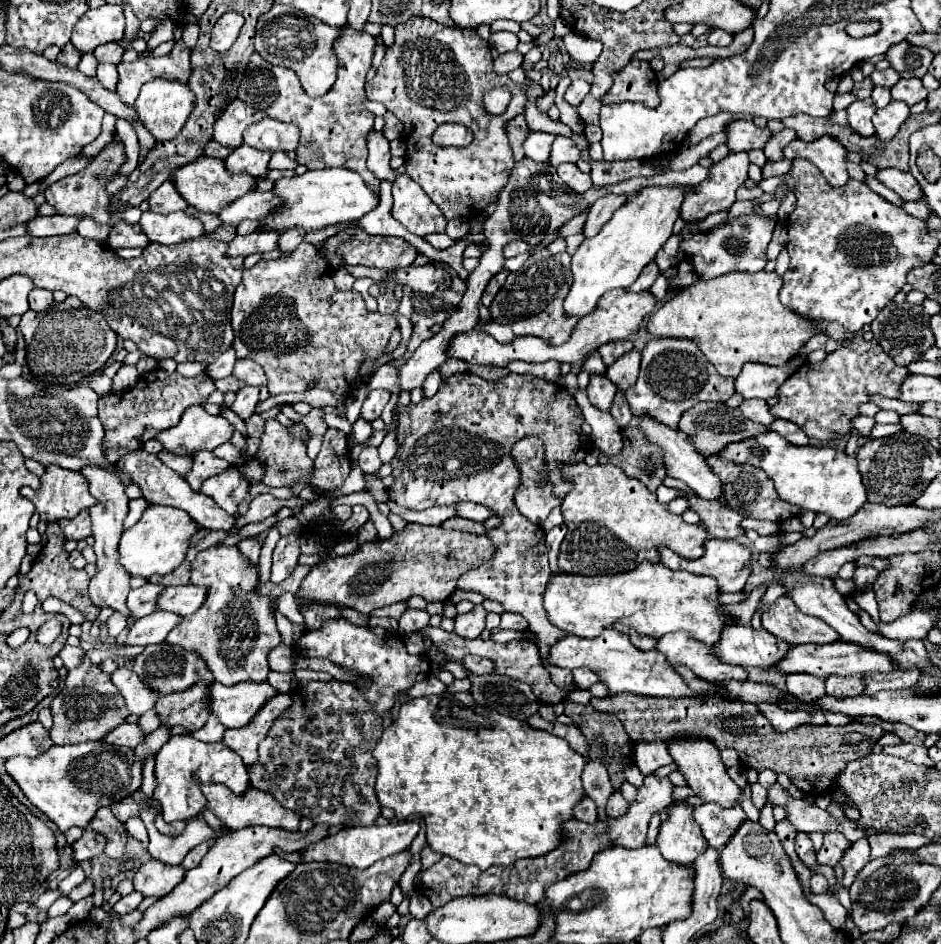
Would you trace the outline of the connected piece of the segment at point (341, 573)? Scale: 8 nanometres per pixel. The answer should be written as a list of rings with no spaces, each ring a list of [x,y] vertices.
[[[407,523],[401,533],[395,533],[389,539],[367,541],[351,555],[331,557],[311,567],[297,591],[297,599],[299,603],[317,601],[345,605],[363,615],[369,615],[377,607],[407,601],[413,595],[419,595],[429,603],[447,601],[455,591],[457,579],[469,569],[485,563],[491,555],[493,547],[485,535]]]

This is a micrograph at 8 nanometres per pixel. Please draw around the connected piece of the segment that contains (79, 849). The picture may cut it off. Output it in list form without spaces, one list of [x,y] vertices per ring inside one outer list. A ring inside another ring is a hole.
[[[87,827],[83,831],[83,837],[73,845],[73,859],[77,863],[81,863],[85,859],[93,859],[93,857],[97,857],[97,855],[103,853],[105,843],[107,843],[105,835],[101,835],[101,833],[97,833],[97,831],[93,831],[93,829]]]

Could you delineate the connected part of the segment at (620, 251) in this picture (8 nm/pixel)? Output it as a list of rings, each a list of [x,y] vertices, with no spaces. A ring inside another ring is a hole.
[[[695,185],[645,187],[623,207],[619,207],[595,237],[589,237],[579,245],[571,263],[575,281],[565,299],[565,311],[569,317],[585,317],[597,307],[597,301],[605,291],[635,283],[643,267],[655,259],[667,237],[673,235],[673,225],[685,193],[691,193],[693,189]]]

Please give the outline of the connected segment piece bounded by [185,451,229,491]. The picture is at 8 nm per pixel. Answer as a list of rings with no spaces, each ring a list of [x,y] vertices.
[[[199,451],[193,457],[193,467],[189,473],[185,473],[185,479],[193,491],[199,491],[201,483],[205,479],[209,479],[211,475],[217,475],[219,471],[223,471],[227,467],[229,467],[229,463],[225,459],[215,457],[213,451]]]

